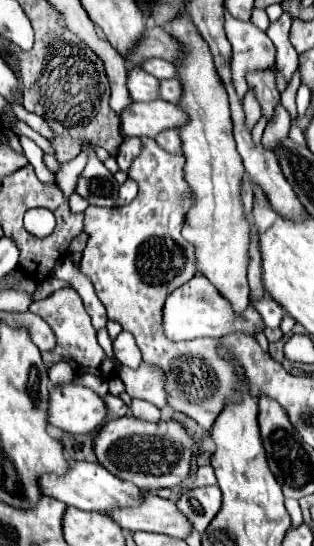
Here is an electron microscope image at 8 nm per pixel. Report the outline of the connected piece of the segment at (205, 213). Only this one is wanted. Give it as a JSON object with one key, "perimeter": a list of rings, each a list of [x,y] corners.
{"perimeter":[[[180,16],[176,22],[170,22],[170,34],[182,46],[182,58],[178,64],[178,78],[184,86],[184,96],[180,106],[188,112],[190,122],[180,128],[182,152],[186,156],[186,182],[194,194],[194,206],[188,212],[184,224],[184,238],[196,248],[196,266],[198,274],[208,276],[208,280],[232,302],[236,312],[242,312],[248,306],[248,220],[242,212],[240,202],[240,180],[244,176],[244,166],[240,154],[236,154],[236,144],[232,142],[232,118],[228,108],[228,94],[220,84],[216,74],[212,54],[196,26]]]}

